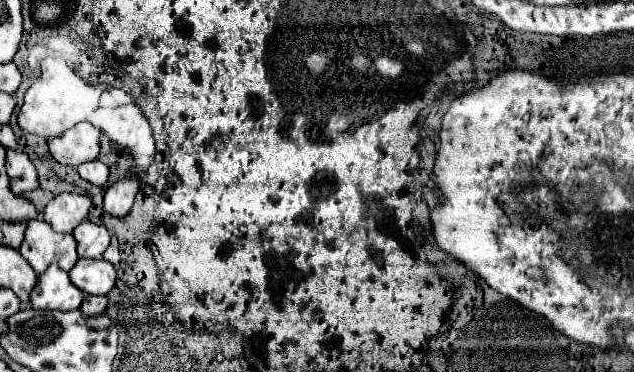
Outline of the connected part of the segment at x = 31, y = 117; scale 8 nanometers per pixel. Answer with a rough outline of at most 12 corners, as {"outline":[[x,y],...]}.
{"outline":[[45,59],[17,121],[57,137],[89,121],[135,171],[155,159],[151,125],[133,97]]}

